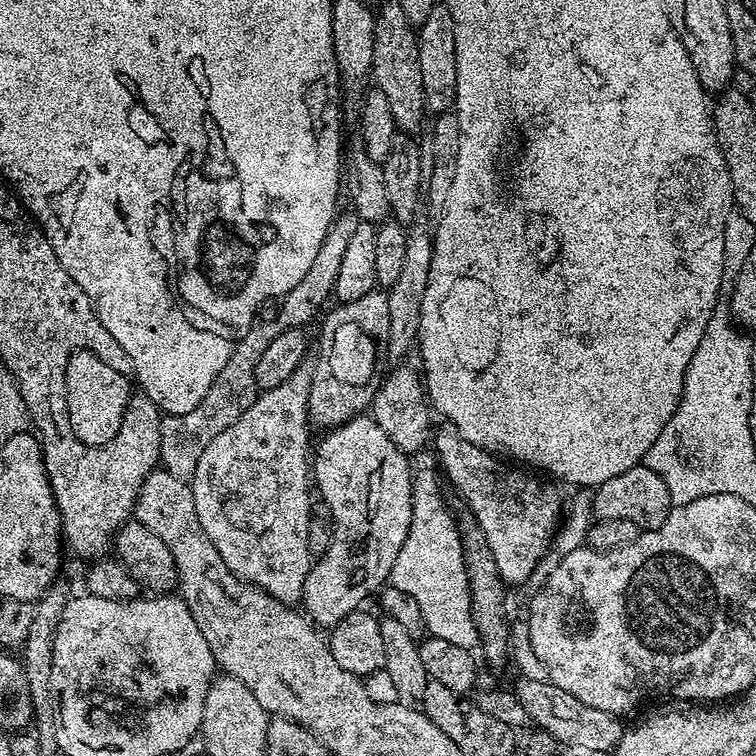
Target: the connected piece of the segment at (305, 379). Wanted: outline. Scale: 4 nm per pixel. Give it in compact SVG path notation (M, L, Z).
M305 362L298 366L298 370L294 370L294 374L290 374L290 378L286 378L286 382L282 382L282 386L263 389L257 395L256 401L250 406L250 410L246 410L246 414L242 414L242 418L238 418L238 422L234 422L234 426L226 426L226 430L222 430L222 434L218 434L218 438L214 438L214 442L210 442L210 446L206 446L206 450L202 450L202 458L198 458L198 466L194 470L190 481L202 529L205 530L207 537L210 538L210 542L214 542L214 550L218 550L218 554L222 554L226 566L230 566L230 570L235 576L240 577L242 580L247 580L249 584L260 588L266 594L270 594L278 602L289 606L299 605L303 601L306 578L310 574L314 563L314 557L312 551L308 549L308 539L306 538L306 526L310 526L310 514L314 503L313 497L308 497L308 482L310 486L310 450L308 454L308 428L310 429L310 421L308 419L308 403L310 402L311 381L312 364Z

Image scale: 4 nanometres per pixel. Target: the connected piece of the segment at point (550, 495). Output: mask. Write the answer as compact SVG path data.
M444 422L441 425L434 432L434 448L436 444L436 456L441 464L439 467L442 470L444 467L449 480L456 487L459 499L468 505L478 526L482 526L482 534L486 534L486 542L490 542L490 550L494 550L494 562L498 562L498 574L504 579L505 585L526 583L535 574L536 567L543 562L544 555L550 552L562 523L562 504L560 508L560 492L555 488L557 485L523 467L505 462L499 455L479 448L474 442L468 442L453 424Z

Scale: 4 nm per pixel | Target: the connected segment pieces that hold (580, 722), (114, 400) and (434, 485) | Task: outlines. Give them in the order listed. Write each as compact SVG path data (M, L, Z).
M547 679L524 680L518 687L518 695L522 706L526 706L529 721L539 731L549 732L557 745L582 750L602 750L608 754L615 749L616 743L624 737L625 725L620 725L619 715L606 710L594 710L594 706L586 706L586 702L578 702L574 694L566 694L557 684Z
M81 348L72 353L66 366L66 410L74 438L91 448L100 448L122 430L122 418L134 395L134 384L125 373L106 366L98 354Z
M435 467L424 468L415 473L412 478L412 517L409 533L402 542L402 550L398 550L398 558L392 567L390 577L391 587L402 590L418 602L418 610L422 610L422 618L427 635L446 638L446 642L454 642L454 646L472 650L477 647L478 637L476 623L472 617L472 599L468 593L468 574L464 569L464 551L460 541L460 531L456 528L456 518L449 511L450 504L444 501L444 492L440 489L440 480L436 477Z

